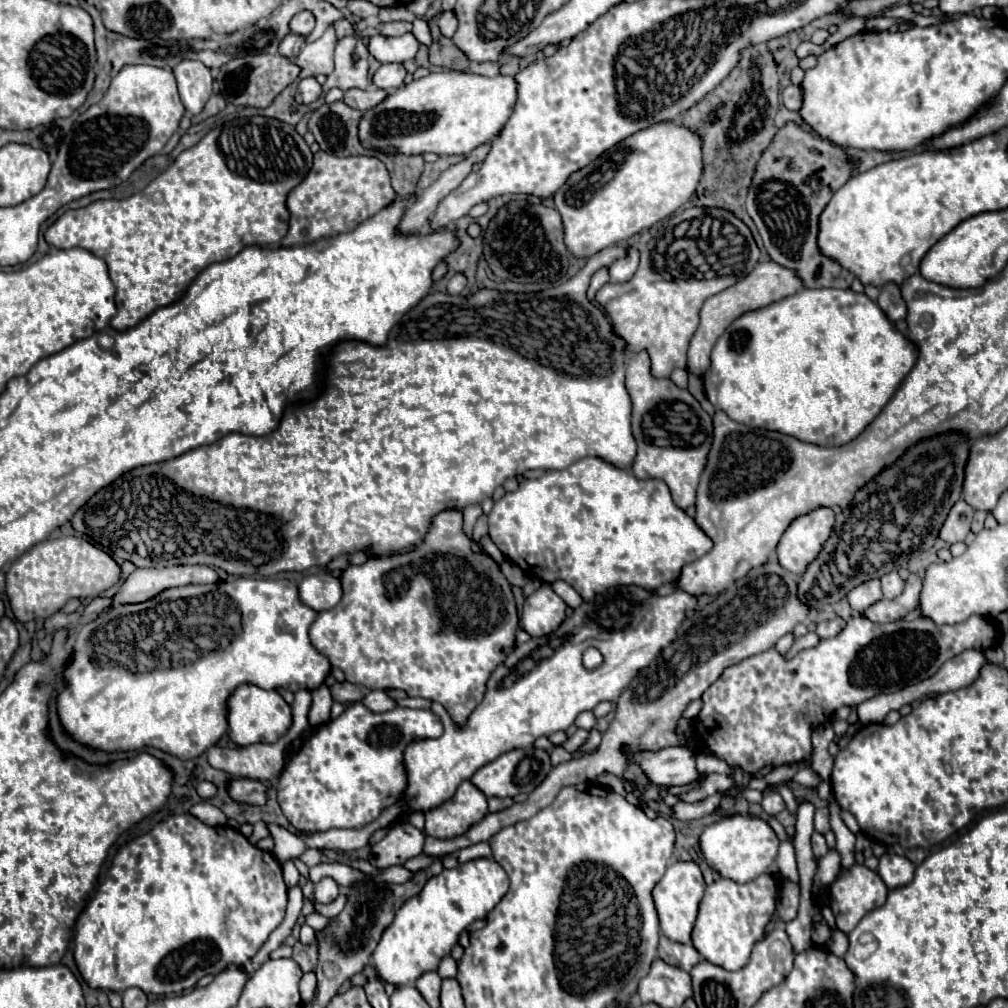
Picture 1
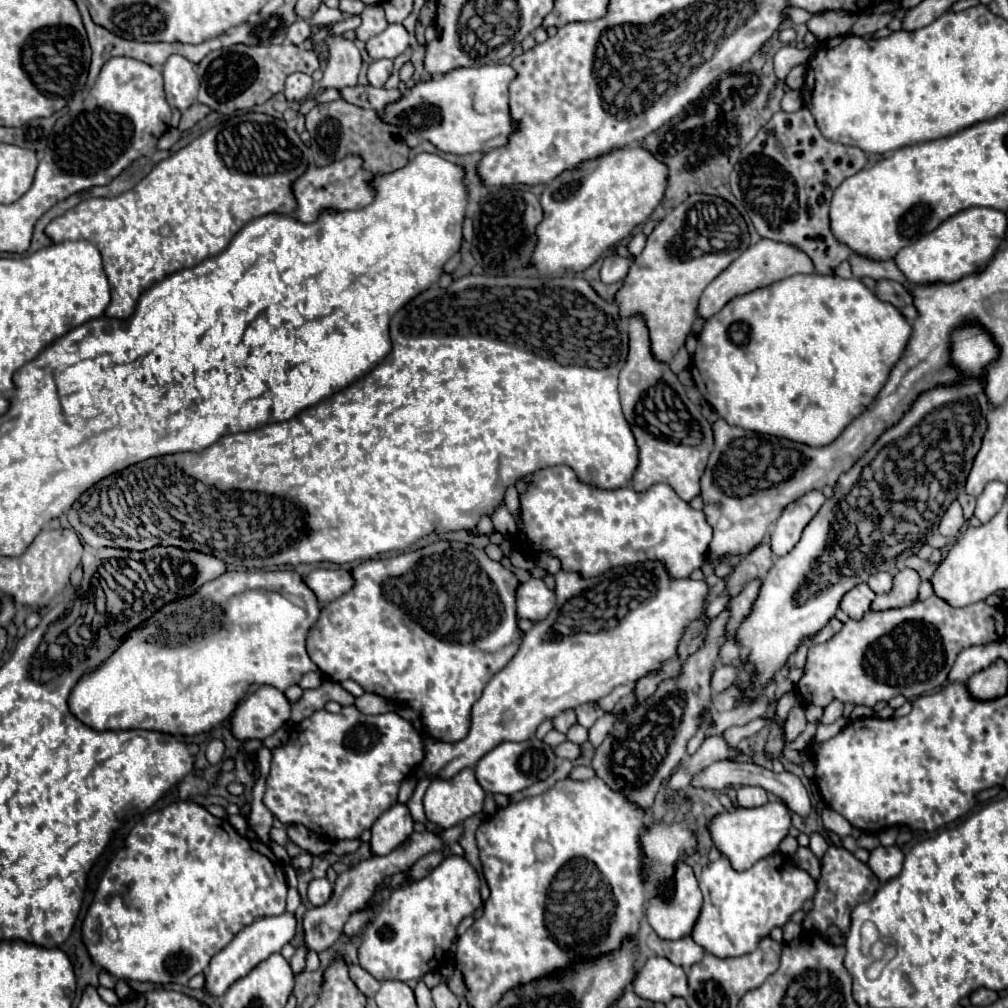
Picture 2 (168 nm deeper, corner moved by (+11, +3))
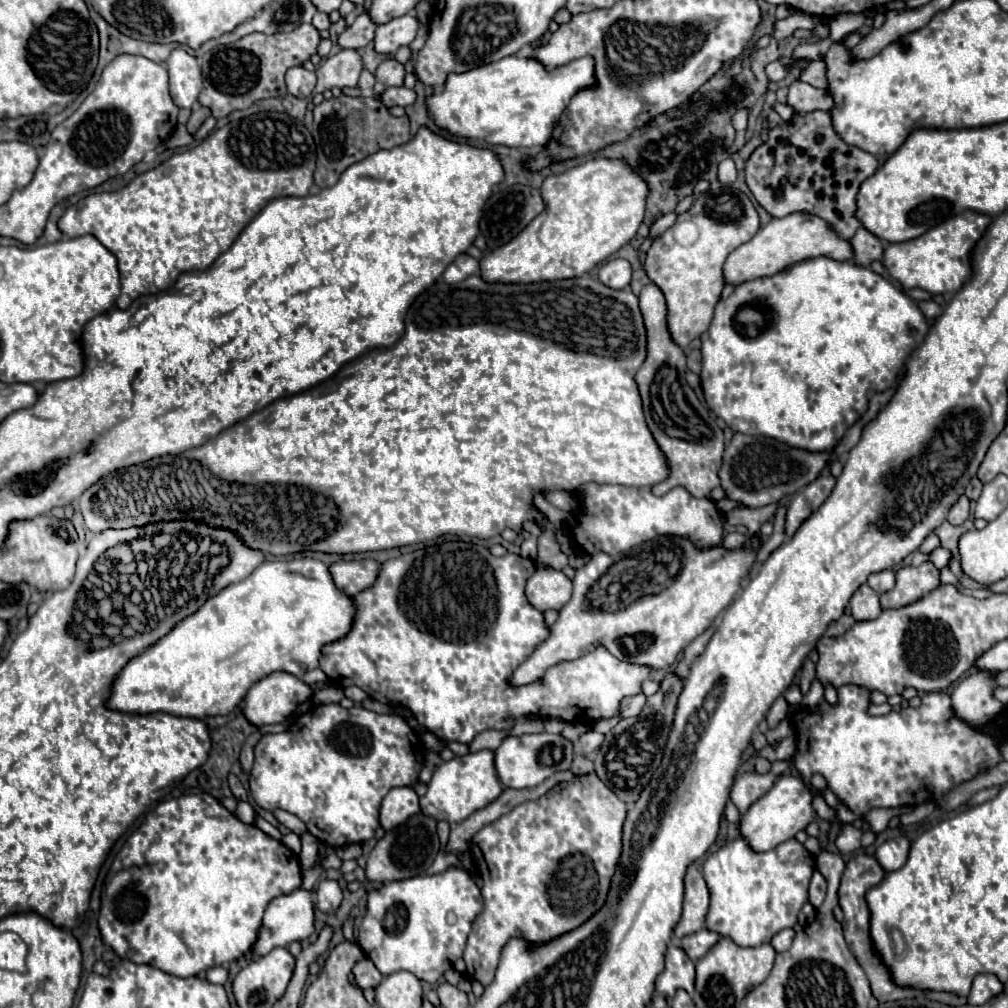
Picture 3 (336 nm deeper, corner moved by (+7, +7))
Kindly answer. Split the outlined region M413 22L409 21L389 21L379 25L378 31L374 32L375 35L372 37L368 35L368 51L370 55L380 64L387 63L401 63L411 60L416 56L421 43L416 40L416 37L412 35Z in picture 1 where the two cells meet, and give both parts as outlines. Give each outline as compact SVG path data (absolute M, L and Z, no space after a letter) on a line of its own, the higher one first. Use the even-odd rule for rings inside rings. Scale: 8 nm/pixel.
M389 21L379 25L378 31L381 35L388 37L397 37L404 35L404 33L410 33L413 29L413 22L409 21Z
M379 31L374 33L374 37L368 35L367 48L370 55L380 64L404 64L416 56L419 47L421 47L421 43L416 40L412 32L397 37L381 35Z

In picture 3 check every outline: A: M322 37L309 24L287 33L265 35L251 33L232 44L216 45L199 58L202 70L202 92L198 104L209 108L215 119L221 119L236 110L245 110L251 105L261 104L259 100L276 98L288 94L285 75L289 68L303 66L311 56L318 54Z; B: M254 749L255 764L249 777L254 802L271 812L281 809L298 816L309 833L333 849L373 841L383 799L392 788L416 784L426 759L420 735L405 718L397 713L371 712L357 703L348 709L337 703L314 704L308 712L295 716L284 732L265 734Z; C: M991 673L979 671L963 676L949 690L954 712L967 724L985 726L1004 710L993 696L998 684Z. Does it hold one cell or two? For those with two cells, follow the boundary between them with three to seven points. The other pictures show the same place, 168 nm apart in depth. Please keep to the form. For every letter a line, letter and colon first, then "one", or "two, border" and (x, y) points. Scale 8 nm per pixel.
A: one
B: one
C: one

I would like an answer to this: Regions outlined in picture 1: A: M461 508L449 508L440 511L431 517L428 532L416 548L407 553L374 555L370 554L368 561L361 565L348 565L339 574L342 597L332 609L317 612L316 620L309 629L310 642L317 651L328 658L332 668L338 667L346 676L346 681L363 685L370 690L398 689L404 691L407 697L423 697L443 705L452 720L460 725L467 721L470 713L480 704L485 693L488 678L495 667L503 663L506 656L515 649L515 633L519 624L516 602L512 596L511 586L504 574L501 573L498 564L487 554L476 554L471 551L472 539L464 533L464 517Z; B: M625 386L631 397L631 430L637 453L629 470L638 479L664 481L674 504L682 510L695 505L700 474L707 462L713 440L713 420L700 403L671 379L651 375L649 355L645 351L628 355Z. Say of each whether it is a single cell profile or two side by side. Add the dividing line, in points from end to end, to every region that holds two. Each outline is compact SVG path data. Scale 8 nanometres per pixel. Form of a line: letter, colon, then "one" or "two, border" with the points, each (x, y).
A: one
B: one

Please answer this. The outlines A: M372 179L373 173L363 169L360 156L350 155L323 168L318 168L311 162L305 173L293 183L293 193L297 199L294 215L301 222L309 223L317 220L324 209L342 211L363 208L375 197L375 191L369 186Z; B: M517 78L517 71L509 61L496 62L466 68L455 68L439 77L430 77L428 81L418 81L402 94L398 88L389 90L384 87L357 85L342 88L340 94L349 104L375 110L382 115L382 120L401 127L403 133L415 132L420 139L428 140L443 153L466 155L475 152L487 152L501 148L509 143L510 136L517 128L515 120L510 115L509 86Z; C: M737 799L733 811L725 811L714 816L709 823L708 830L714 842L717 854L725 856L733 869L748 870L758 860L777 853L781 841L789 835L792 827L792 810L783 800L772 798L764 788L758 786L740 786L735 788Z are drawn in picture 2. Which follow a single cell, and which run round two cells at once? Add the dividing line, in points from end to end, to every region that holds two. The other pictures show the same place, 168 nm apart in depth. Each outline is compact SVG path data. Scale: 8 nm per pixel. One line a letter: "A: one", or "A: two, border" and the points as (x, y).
A: one
B: two, border (405, 94), (391, 102), (381, 113)
C: two, border (771, 797), (769, 801), (754, 807), (736, 806)

